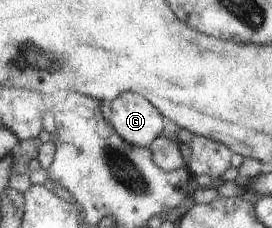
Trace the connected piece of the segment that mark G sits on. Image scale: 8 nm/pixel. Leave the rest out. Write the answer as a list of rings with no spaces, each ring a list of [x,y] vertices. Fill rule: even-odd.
[[[123,93],[113,99],[107,120],[124,142],[140,148],[146,148],[163,128],[159,112],[135,93]]]

